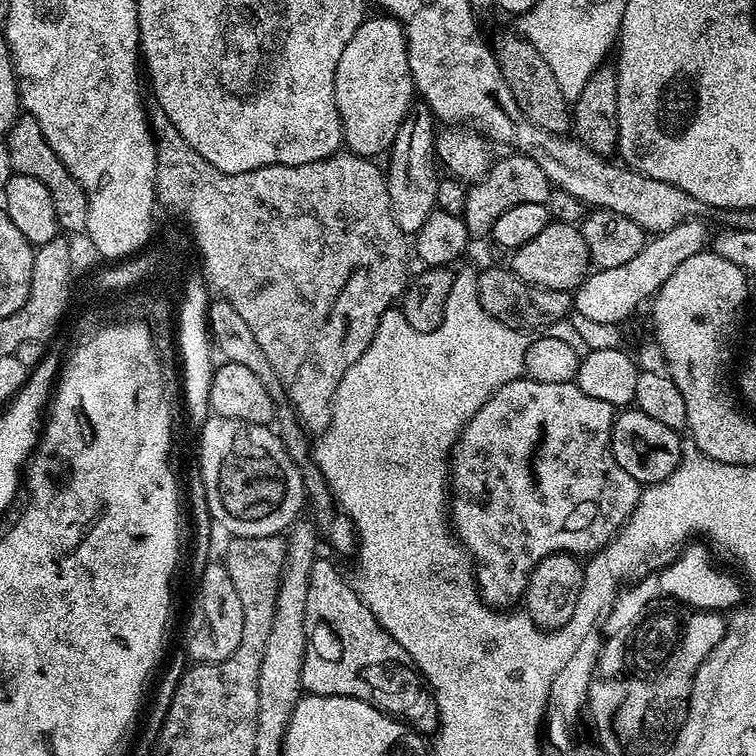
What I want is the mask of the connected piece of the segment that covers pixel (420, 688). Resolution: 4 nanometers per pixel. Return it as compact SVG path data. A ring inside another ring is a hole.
M318 558L310 570L310 590L306 594L306 654L302 662L302 689L314 696L349 696L374 705L379 712L387 712L421 734L435 733L440 727L440 715L436 699L428 687L420 669L394 642L392 635L374 618L374 614L362 602L355 587L340 577L340 572L324 558Z

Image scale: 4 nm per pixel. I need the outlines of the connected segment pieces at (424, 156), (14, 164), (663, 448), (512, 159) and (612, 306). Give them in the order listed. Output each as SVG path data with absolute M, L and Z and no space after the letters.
M413 103L402 126L398 126L398 134L386 156L390 210L394 214L394 222L398 222L398 230L406 234L416 233L422 226L422 222L426 222L426 218L430 218L430 214L437 211L436 195L440 185L438 175L436 176L436 168L438 169L437 135L438 124L427 104Z
M27 114L21 115L6 133L6 143L13 173L17 176L38 178L38 182L42 182L42 186L46 186L46 190L50 190L50 198L54 198L61 229L65 233L86 233L86 214L88 213L86 194L82 190L82 186L78 186L74 174L70 174L70 170L66 170L66 166L62 166L62 158L58 158L58 154L54 154L54 150L50 150L50 142L46 142L46 138L42 134L42 126L38 126L36 119Z
M628 406L612 424L612 453L618 466L622 466L622 470L626 470L626 474L630 474L630 478L634 478L641 486L657 484L670 478L670 474L674 474L680 465L680 436L677 429L657 422L650 418L650 414L642 414L640 408Z
M508 154L500 161L493 163L488 171L475 181L464 193L464 224L468 228L469 237L487 237L492 231L494 222L511 210L514 206L522 206L522 202L538 202L548 204L554 191L553 184L546 178L542 166L534 158L523 154Z
M703 219L687 220L674 230L653 235L644 248L630 262L622 266L596 268L577 286L574 293L574 312L591 321L623 325L627 316L632 316L640 307L647 305L657 290L666 282L686 258L705 251L709 225Z

